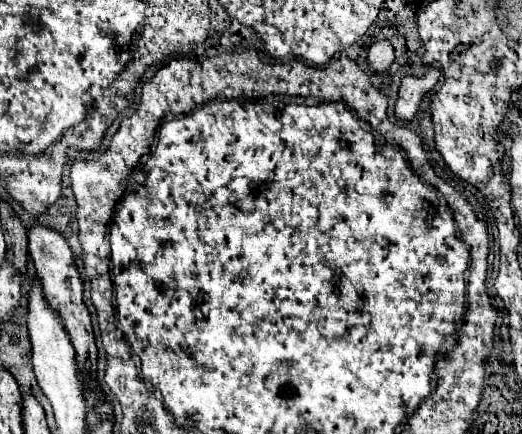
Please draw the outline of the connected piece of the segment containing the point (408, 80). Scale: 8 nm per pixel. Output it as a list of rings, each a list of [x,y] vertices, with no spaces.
[[[428,66],[422,76],[404,76],[398,92],[398,100],[394,106],[394,114],[398,120],[412,120],[422,96],[430,92],[440,78],[440,70],[434,66]]]

